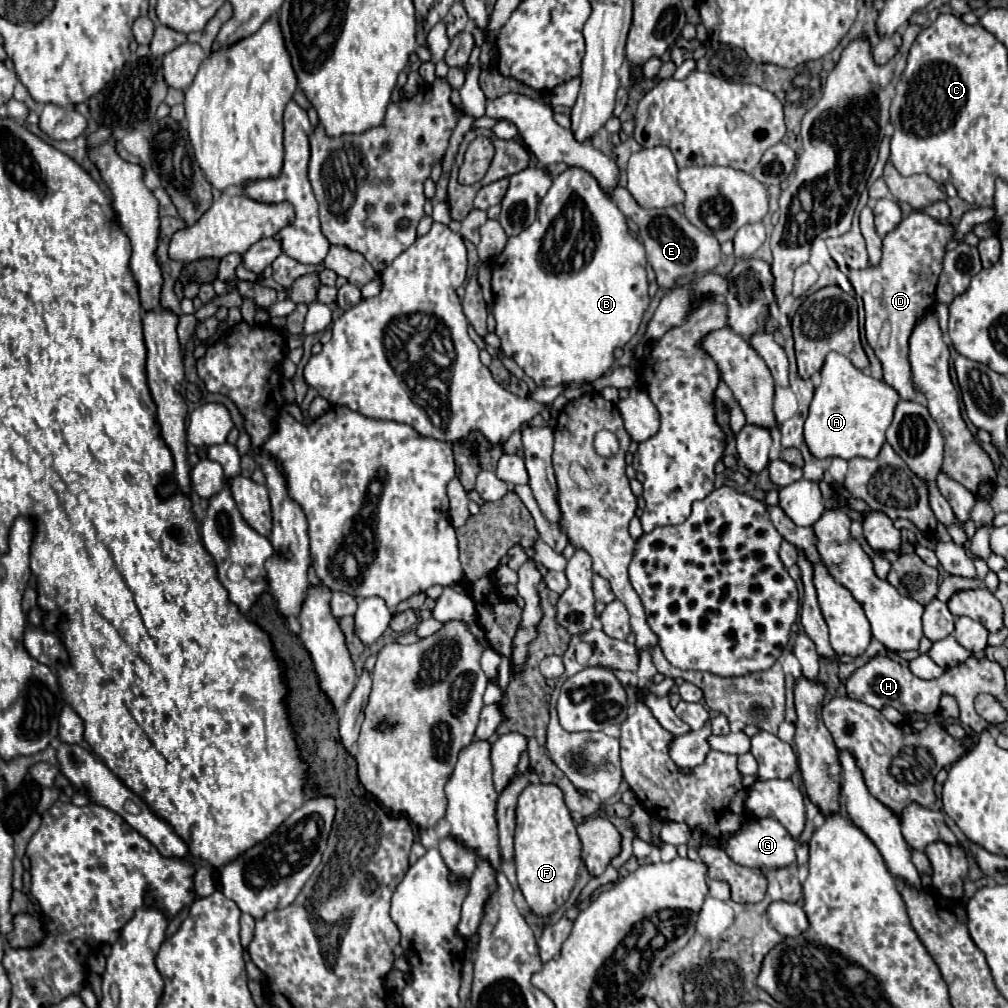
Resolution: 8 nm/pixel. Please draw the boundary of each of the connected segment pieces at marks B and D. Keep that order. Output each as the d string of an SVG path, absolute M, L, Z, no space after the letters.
M569 167L565 169L559 177L553 179L553 185L549 189L549 193L539 201L539 209L537 209L537 221L525 229L519 237L511 237L507 239L507 245L503 249L503 253L491 263L493 269L493 279L491 279L491 287L493 287L493 299L495 299L495 321L497 321L497 329L495 333L501 339L501 349L505 351L507 357L515 359L515 363L539 385L539 387L555 387L561 383L583 383L583 381L591 381L597 379L601 375L605 375L611 365L613 365L613 351L617 347L625 347L631 337L637 333L643 313L649 307L649 297L647 297L647 273L645 273L647 261L645 261L645 247L641 241L637 241L635 237L629 235L627 223L625 223L625 215L617 209L617 205L601 191L599 183L583 169L579 167Z
M925 213L905 217L899 227L883 237L883 261L879 269L849 271L849 281L865 303L865 335L883 365L883 379L901 399L915 401L917 389L907 357L907 341L917 319L937 305L935 287L941 273L945 245L951 239L951 225L943 225Z

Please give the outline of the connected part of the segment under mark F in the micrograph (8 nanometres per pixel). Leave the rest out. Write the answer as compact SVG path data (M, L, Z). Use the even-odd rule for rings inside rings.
M529 783L517 801L515 867L519 889L535 915L551 915L569 899L581 865L581 841L563 791L557 785Z

